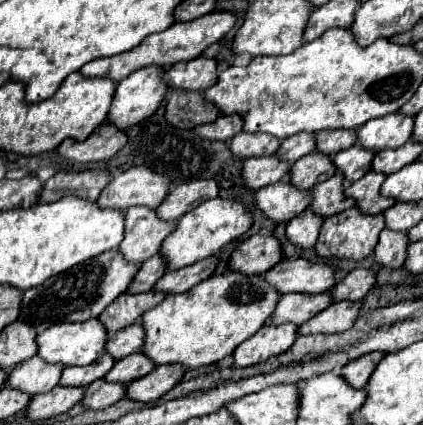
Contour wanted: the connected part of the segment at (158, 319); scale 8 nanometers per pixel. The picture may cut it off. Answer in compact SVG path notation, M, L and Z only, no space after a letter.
M224 271L204 279L196 287L180 295L166 295L160 305L146 311L140 321L144 329L142 353L156 365L178 363L186 369L218 363L234 349L250 339L270 317L278 301L276 289L272 289L262 275L240 275Z

